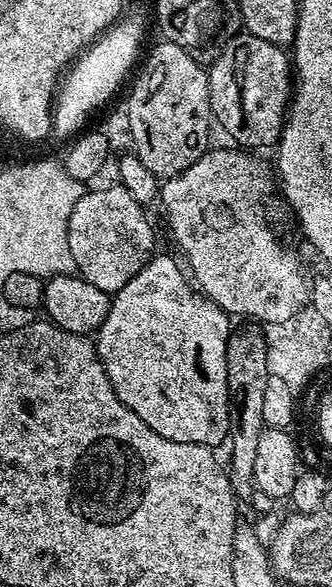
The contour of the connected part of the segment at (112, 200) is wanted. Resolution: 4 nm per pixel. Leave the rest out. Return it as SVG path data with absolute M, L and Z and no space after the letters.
M120 185L101 187L98 191L86 190L69 218L69 248L80 278L86 279L95 289L116 293L127 285L155 254L153 248L153 227L145 216L146 208L127 188Z

